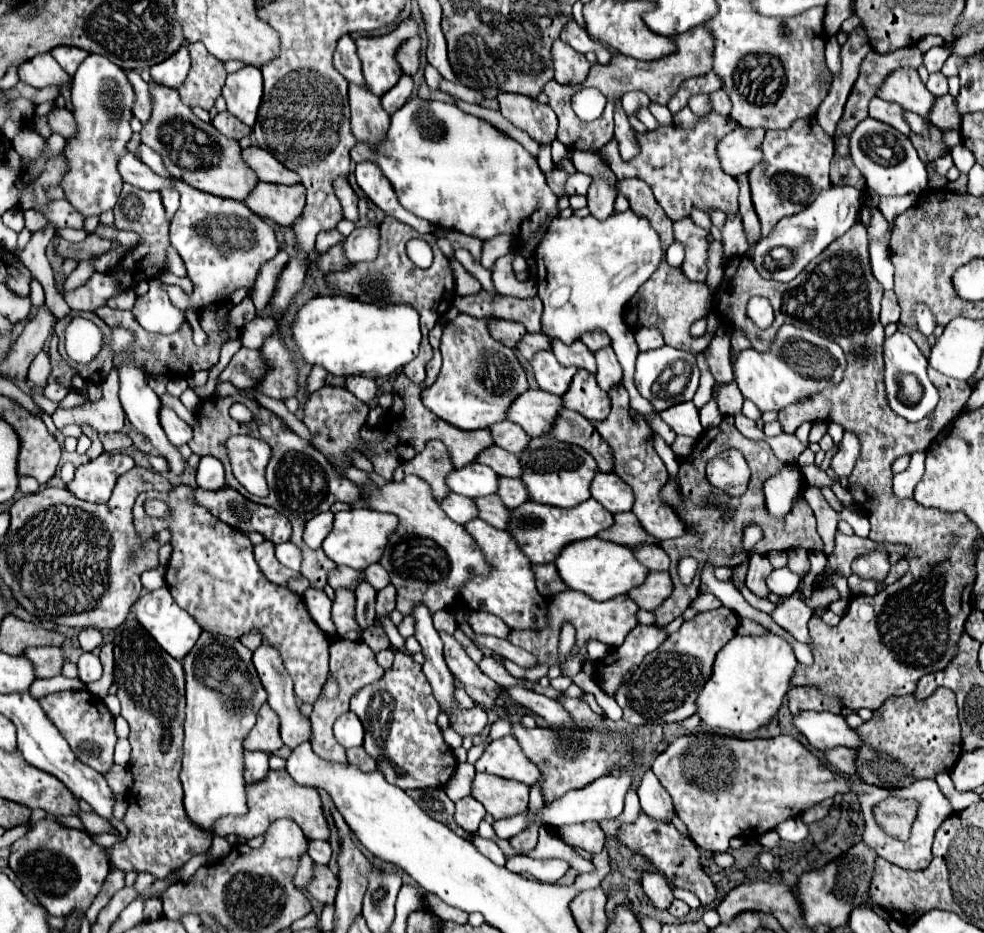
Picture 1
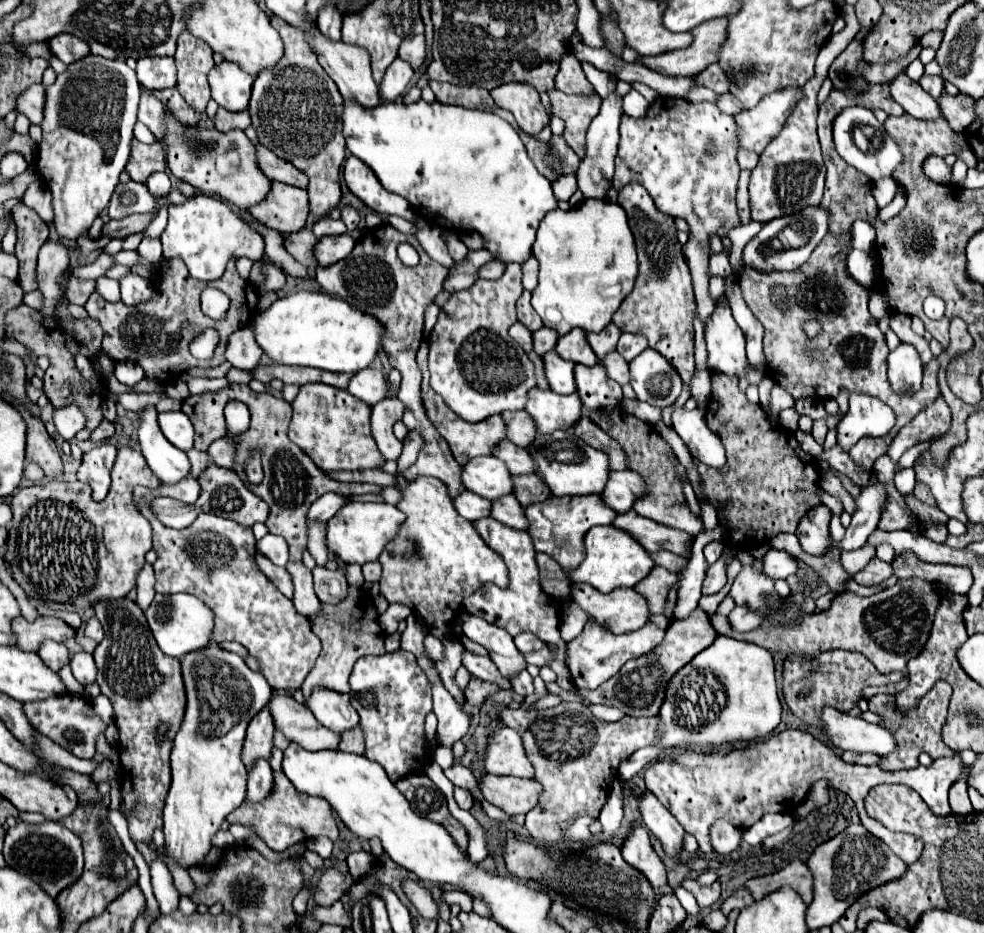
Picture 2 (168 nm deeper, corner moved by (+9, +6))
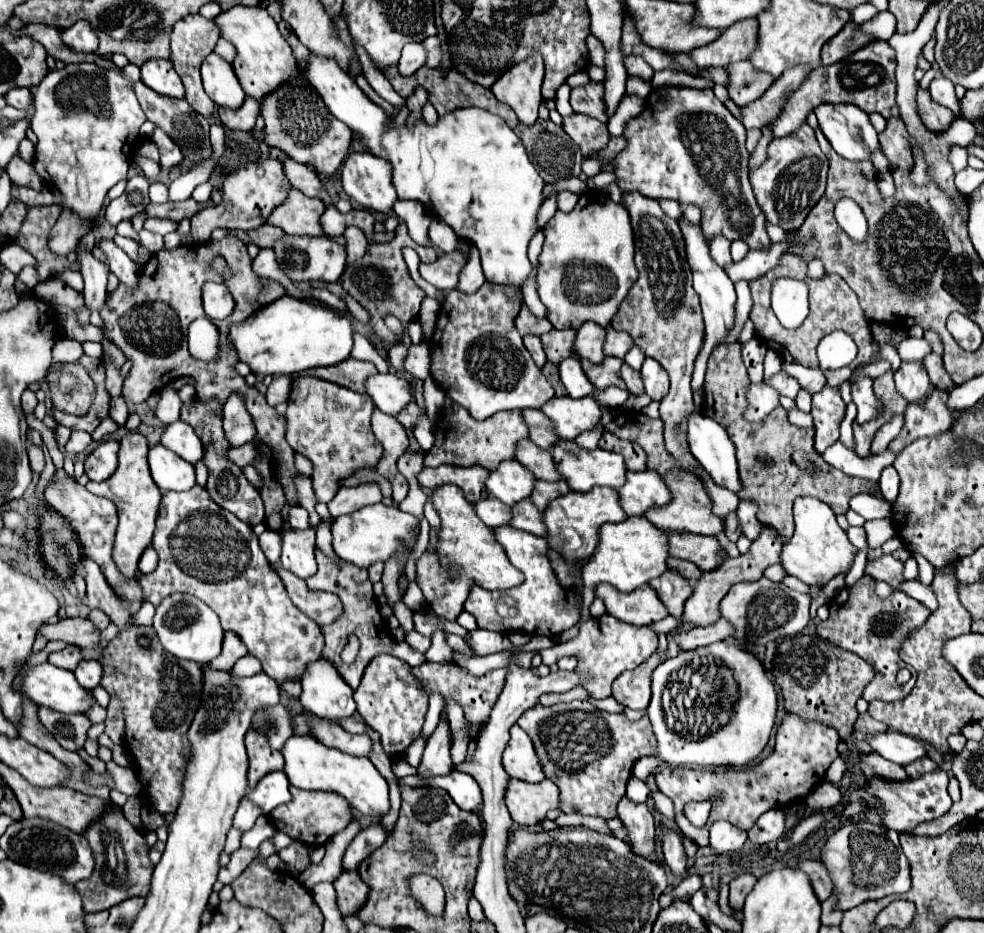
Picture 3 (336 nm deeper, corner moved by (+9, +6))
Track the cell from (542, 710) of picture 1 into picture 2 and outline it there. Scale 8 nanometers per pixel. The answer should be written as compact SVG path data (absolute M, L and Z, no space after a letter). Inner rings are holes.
M464 652L462 662L464 662L464 666L468 668L468 672L474 674L476 678L486 680L486 682L492 682L492 684L498 684L500 690L512 690L510 680L506 680L506 678L498 672L496 664L494 664L490 658L486 658L486 656L476 656L476 654L470 654L470 652Z

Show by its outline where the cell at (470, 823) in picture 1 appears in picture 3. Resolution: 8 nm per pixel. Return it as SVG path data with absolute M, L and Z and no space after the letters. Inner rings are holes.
M452 770L448 776L438 776L438 778L424 780L415 775L397 781L411 787L444 788L462 810L476 810L482 804L482 790L478 782L470 774L464 774L458 770Z

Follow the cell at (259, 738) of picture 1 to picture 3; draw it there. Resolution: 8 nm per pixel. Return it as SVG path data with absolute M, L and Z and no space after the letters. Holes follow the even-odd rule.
M256 730L246 732L246 750L250 758L250 766L248 766L248 788L250 790L258 784L258 780L262 780L262 776L284 768L282 752L274 752L268 746L266 736Z

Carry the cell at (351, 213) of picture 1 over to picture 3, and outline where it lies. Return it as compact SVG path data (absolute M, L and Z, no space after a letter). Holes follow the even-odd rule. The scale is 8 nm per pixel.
M350 226L350 228L346 228L346 232L344 232L344 238L346 238L346 244L344 244L344 248L346 248L346 264L350 264L350 260L358 260L358 258L362 258L364 254L366 254L366 248L368 248L368 240L366 240L366 236L364 236L364 232L362 230L358 230L356 226Z

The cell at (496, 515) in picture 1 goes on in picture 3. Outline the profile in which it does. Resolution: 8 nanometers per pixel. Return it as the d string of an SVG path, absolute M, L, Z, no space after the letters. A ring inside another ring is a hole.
M522 500L512 506L512 522L510 526L532 532L534 536L546 536L546 524L542 520L542 512L532 504L532 500Z

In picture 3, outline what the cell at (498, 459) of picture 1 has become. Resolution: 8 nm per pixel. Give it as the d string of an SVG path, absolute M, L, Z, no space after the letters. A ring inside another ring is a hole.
M532 440L518 442L516 460L520 464L526 464L526 468L534 472L538 480L548 480L548 482L562 480L562 476L558 476L558 470L554 468L554 460L550 460L550 450L538 448Z

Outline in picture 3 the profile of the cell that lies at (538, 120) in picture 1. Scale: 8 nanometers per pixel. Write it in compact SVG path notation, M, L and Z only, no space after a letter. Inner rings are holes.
M530 56L530 60L522 60L522 64L514 64L508 68L494 84L494 96L508 104L522 124L534 124L538 118L540 106L540 86L544 78L542 56Z

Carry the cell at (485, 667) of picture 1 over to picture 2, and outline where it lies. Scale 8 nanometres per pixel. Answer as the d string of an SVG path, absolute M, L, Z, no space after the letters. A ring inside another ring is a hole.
M418 476L406 482L400 492L402 500L396 508L406 514L406 520L402 522L398 536L386 544L378 558L382 564L380 594L390 604L408 606L424 620L430 634L442 640L446 656L442 662L436 662L436 670L440 672L448 692L458 700L458 704L464 704L464 694L456 688L454 674L462 666L462 652L466 652L466 648L448 632L450 622L460 610L462 600L482 584L494 582L504 588L508 584L508 568L502 556L490 550L472 524L454 510L452 498L438 478Z

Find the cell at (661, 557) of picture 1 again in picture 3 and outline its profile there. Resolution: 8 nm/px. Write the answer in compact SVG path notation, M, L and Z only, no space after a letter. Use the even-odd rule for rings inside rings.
M670 558L670 560L668 560L668 566L670 566L672 570L676 570L676 572L680 572L682 576L686 576L686 578L692 580L692 582L700 580L700 576L702 576L702 570L698 570L698 566L696 566L694 562L688 562L688 560Z

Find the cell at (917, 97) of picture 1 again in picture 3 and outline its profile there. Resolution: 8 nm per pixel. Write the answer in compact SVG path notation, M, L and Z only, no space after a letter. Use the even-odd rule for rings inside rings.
M922 88L918 90L918 112L920 112L920 118L926 124L926 128L932 132L942 132L942 130L950 128L950 124L956 120L956 116L950 110L936 104L930 98L930 94Z

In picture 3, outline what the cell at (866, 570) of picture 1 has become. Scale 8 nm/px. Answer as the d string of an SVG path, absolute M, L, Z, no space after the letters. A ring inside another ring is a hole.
M880 556L878 560L866 564L866 574L870 574L874 580L882 580L890 584L892 588L898 588L902 582L906 582L902 570L904 570L904 562L896 560L894 556Z

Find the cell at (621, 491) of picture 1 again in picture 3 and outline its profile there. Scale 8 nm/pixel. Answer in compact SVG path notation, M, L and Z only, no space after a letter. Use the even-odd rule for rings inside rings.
M654 470L628 472L626 484L618 492L628 516L644 516L650 508L666 506L672 500L670 488Z

